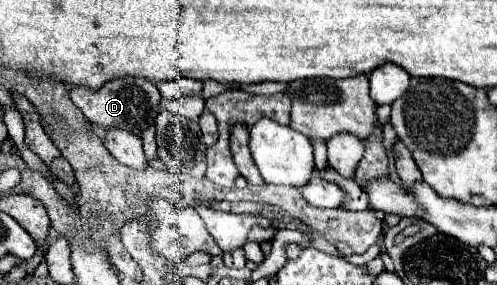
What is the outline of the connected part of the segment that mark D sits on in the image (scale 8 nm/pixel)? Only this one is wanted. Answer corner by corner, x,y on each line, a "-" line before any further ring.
146,78
112,80
106,82
100,90
88,90
84,86
78,86
70,90
70,98
92,124
102,126
106,130
120,128
132,134
140,134
146,126
154,124
154,118
158,114
158,104
160,104
158,88

